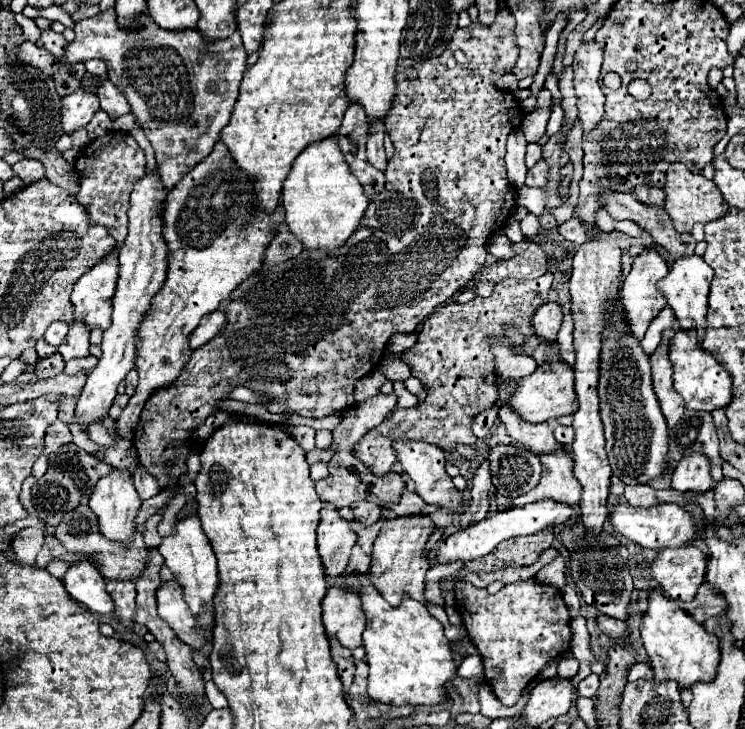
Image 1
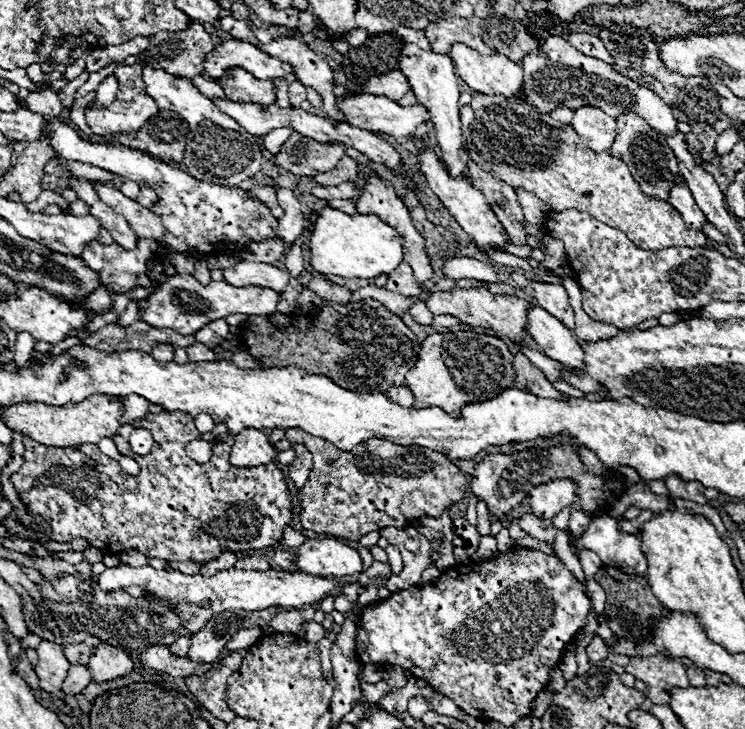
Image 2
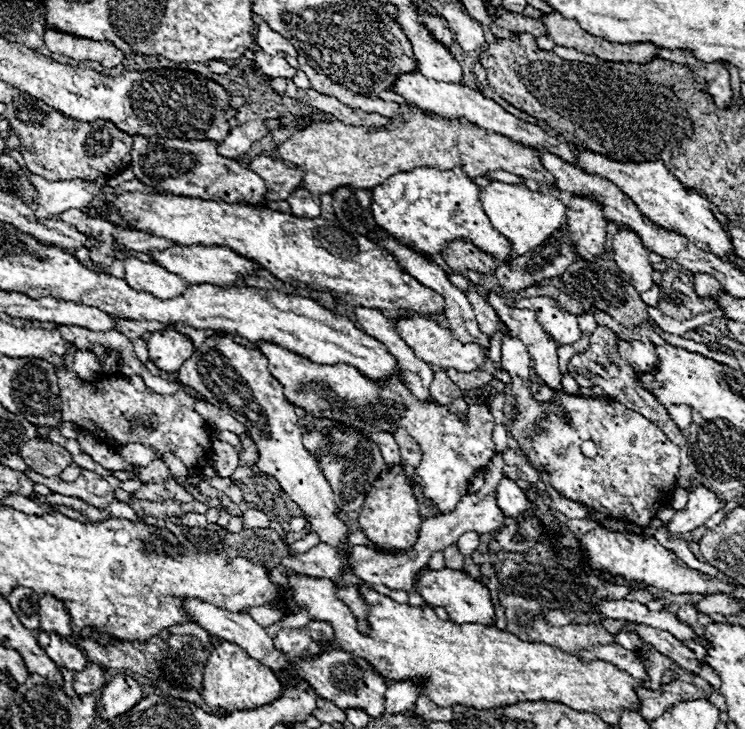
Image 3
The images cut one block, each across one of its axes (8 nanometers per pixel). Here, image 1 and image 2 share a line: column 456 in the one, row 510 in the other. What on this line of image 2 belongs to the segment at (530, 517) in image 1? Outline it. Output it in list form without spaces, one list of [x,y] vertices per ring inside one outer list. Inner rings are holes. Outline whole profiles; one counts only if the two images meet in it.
[[[552,480],[530,490],[528,504],[534,516],[550,520],[562,508],[576,502],[576,484],[572,480]]]

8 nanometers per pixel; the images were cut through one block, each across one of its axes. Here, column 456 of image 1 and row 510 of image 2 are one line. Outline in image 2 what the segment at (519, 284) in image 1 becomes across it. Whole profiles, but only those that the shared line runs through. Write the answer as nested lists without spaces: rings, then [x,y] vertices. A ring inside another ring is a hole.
[[[286,428],[284,434],[292,444],[304,444],[314,456],[310,476],[306,484],[296,490],[296,498],[302,506],[302,528],[314,530],[318,534],[330,534],[336,538],[358,542],[364,534],[372,530],[388,526],[408,528],[418,518],[440,516],[446,506],[460,502],[470,486],[468,476],[458,466],[454,466],[444,454],[430,448],[400,448],[398,444],[392,444],[388,440],[366,440],[364,444],[352,448],[352,452],[342,452],[334,444],[328,444],[328,440],[308,436],[308,432],[300,428]]]

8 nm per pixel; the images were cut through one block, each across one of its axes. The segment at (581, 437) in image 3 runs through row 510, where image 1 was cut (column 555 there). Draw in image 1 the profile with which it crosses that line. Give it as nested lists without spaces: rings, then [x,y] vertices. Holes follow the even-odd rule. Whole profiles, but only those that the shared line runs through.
[[[530,578],[488,594],[468,582],[456,582],[454,594],[456,610],[462,614],[468,636],[482,656],[486,682],[504,706],[514,706],[538,672],[552,658],[562,658],[570,648],[568,608],[554,586],[544,586],[536,578]]]

